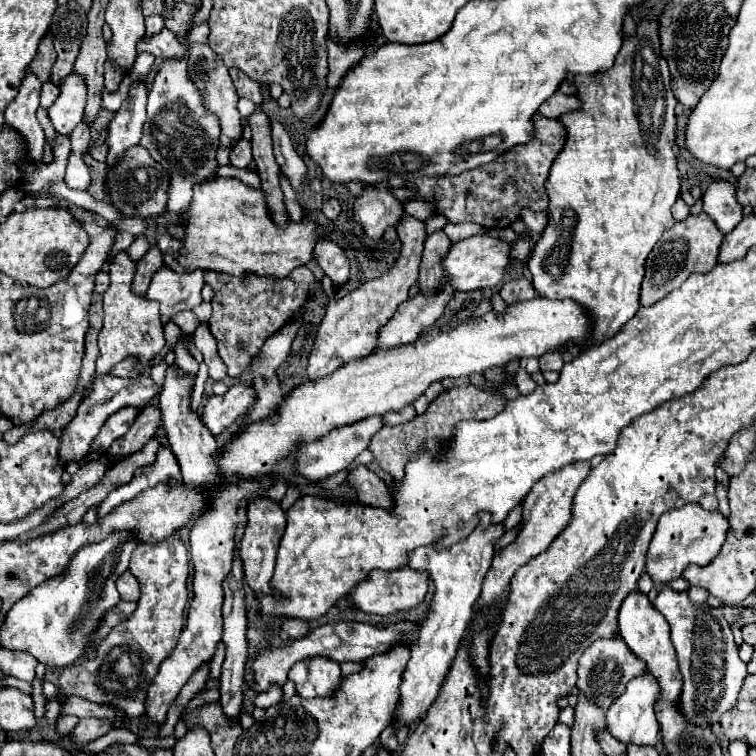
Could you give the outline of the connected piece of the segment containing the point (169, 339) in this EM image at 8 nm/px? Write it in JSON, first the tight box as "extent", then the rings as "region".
{"extent":[164,321,180,351],"region":[[[170,321],[164,325],[164,337],[166,340],[166,346],[168,346],[171,351],[174,351],[180,335],[180,328],[173,322]]]}

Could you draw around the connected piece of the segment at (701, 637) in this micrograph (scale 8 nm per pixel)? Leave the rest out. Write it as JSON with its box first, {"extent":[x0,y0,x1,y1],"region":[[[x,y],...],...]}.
{"extent":[652,586,746,726],"region":[[[662,586],[658,596],[654,598],[652,606],[668,620],[670,624],[670,640],[674,644],[676,650],[676,660],[678,666],[682,670],[682,678],[684,678],[684,692],[680,696],[680,708],[684,712],[684,716],[690,716],[690,720],[696,726],[714,726],[718,720],[718,704],[724,698],[724,712],[728,712],[730,708],[734,708],[736,700],[738,700],[738,692],[740,692],[740,684],[746,678],[746,664],[740,660],[734,638],[732,638],[732,630],[730,624],[726,622],[724,614],[718,608],[710,608],[708,604],[694,604],[686,592],[676,592],[668,586]]]}

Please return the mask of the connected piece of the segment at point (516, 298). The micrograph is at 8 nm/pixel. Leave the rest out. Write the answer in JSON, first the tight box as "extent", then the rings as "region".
{"extent":[500,278,536,304],"region":[[[520,278],[520,280],[506,282],[506,284],[500,288],[500,296],[502,296],[508,304],[514,304],[514,302],[520,302],[520,300],[532,300],[532,298],[536,298],[536,290],[534,290],[534,286],[532,286],[530,280]]]}

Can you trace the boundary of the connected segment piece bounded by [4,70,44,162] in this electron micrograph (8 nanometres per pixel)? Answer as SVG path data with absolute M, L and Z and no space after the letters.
M26 70L18 96L4 110L10 128L22 134L28 144L28 160L40 162L44 150L44 130L36 120L36 110L40 108L40 86L42 82Z

